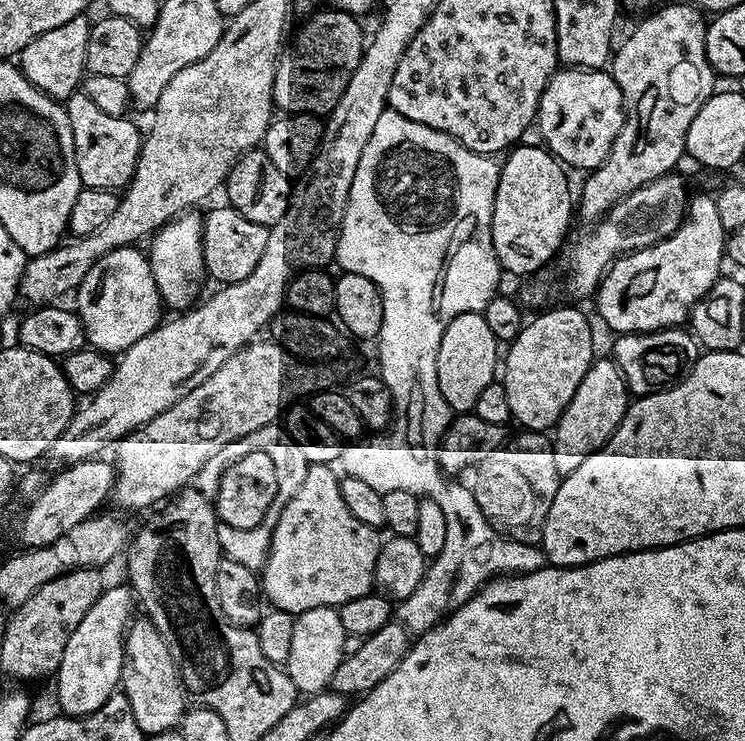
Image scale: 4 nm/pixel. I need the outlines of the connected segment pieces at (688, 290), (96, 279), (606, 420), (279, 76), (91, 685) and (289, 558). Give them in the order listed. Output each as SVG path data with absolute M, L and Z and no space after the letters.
M715 195L691 197L684 220L674 234L654 246L616 257L594 293L595 315L604 318L616 334L681 327L691 317L693 306L720 279L723 264L726 233L718 218Z
M136 246L107 252L86 274L76 289L74 311L84 327L85 341L100 352L119 354L134 346L138 338L146 338L161 323L162 301L148 257Z
M593 359L590 370L586 370L586 378L578 382L578 390L574 390L574 398L570 398L570 406L566 406L560 415L551 437L554 466L558 466L561 477L578 470L578 466L582 466L590 454L607 444L628 412L629 403L630 393L615 360Z
M316 10L296 32L296 52L281 55L274 74L272 103L284 114L307 114L317 118L332 112L346 90L346 82L358 70L358 62L364 56L366 32L360 29L357 17L327 10Z
M105 587L98 602L94 602L94 606L86 610L86 618L78 622L78 630L70 634L70 642L66 642L66 650L62 650L62 662L56 671L54 683L56 683L56 700L60 703L59 711L65 716L94 714L94 710L98 710L98 706L102 706L102 702L106 702L106 698L110 698L120 688L124 661L124 633L127 632L130 617L133 615L132 604L134 608L134 593L131 587L123 587Z
M310 464L302 486L298 486L298 494L286 502L278 518L278 526L274 526L274 538L268 547L268 557L259 573L264 599L271 607L293 614L315 608L339 609L340 605L350 602L350 598L362 598L362 594L373 591L376 582L374 570L382 536L377 529L358 522L358 518L346 510L340 482L341 477L333 465Z

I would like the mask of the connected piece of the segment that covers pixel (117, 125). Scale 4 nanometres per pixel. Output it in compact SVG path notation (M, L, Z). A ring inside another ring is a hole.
M78 90L66 102L70 130L74 134L74 158L78 162L78 174L85 188L123 189L132 181L136 163L140 157L142 132L131 124L131 119L105 114L82 90Z

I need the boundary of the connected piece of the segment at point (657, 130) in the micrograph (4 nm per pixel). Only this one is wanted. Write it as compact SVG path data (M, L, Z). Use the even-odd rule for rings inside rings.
M687 2L657 7L643 17L644 20L624 41L619 41L610 60L612 77L624 95L626 119L606 162L591 173L592 176L578 192L578 216L587 222L600 220L626 194L654 182L660 176L667 176L680 159L685 159L687 130L703 104L713 96L718 77L712 71L706 58L706 16L703 11Z

